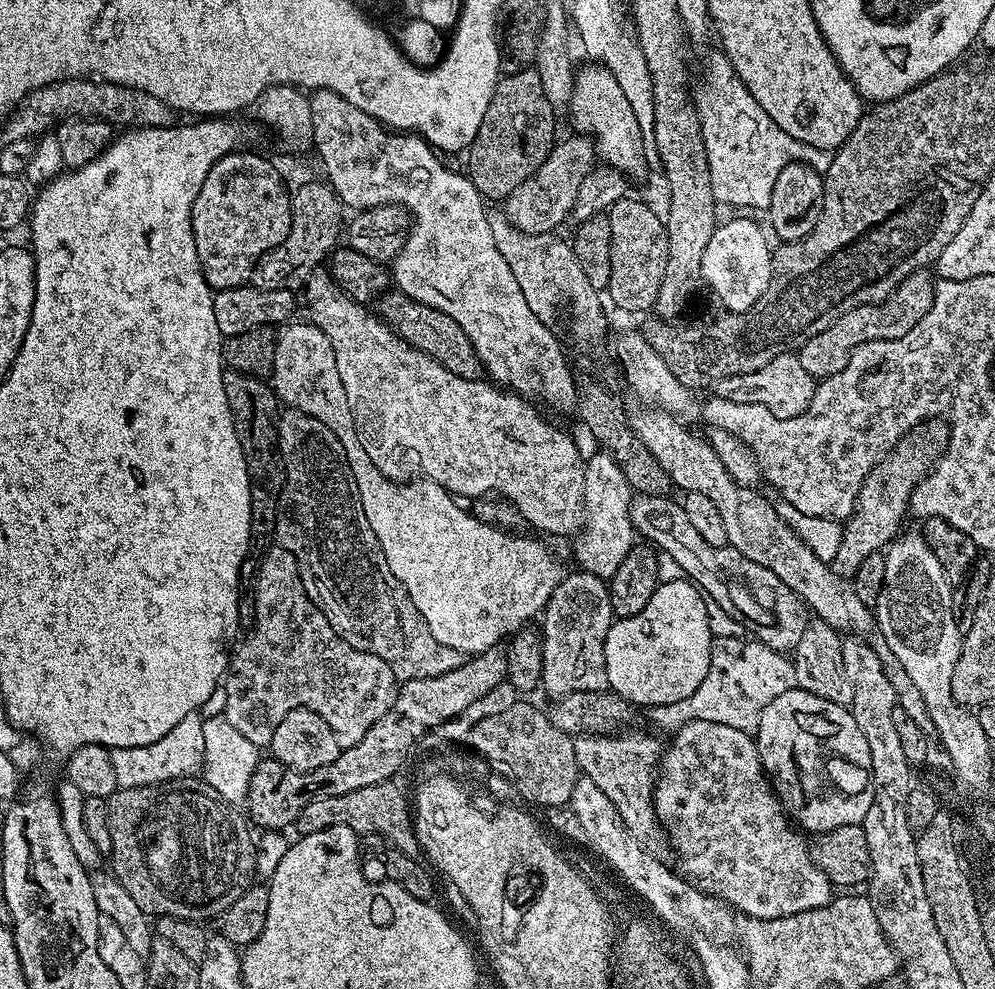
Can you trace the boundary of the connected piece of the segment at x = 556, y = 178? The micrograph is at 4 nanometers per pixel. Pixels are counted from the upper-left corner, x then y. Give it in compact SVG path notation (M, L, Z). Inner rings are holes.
M571 134L557 139L552 145L546 162L518 190L514 190L502 201L502 215L518 230L528 234L555 233L556 228L565 219L569 219L574 206L574 198L578 198L578 190L582 186L582 178L590 174L597 163L596 146L586 136Z

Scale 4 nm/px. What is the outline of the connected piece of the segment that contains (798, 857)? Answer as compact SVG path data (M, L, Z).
M695 720L677 730L671 740L672 745L669 748L667 745L663 749L658 765L658 775L655 777L652 793L652 810L659 827L663 831L665 828L672 835L672 848L680 855L681 869L679 868L679 871L700 891L707 892L709 896L715 896L718 900L723 900L737 913L744 912L740 914L753 920L786 918L794 914L802 914L806 910L818 910L818 906L829 904L834 898L834 885L828 881L826 874L814 862L809 841L803 840L805 837L797 831L788 813L780 805L780 798L776 795L772 781L768 779L760 761L755 739L742 730L734 730L734 726L722 726L722 722L698 722Z

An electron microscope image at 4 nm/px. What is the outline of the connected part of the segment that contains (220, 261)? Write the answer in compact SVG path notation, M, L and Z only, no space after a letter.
M237 150L224 156L206 174L198 198L194 198L192 207L192 233L194 246L198 250L200 269L209 288L238 288L247 285L252 278L252 267L260 257L283 244L290 230L290 206L292 197L289 189L284 189L284 180L280 172L264 156L255 156L252 152Z

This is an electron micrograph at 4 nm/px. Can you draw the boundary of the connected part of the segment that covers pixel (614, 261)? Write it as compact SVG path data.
M625 198L608 207L610 220L610 280L606 296L613 300L624 312L644 312L651 309L658 298L658 290L662 286L662 274L666 274L666 258L668 257L668 225L665 217L655 213L640 198Z

